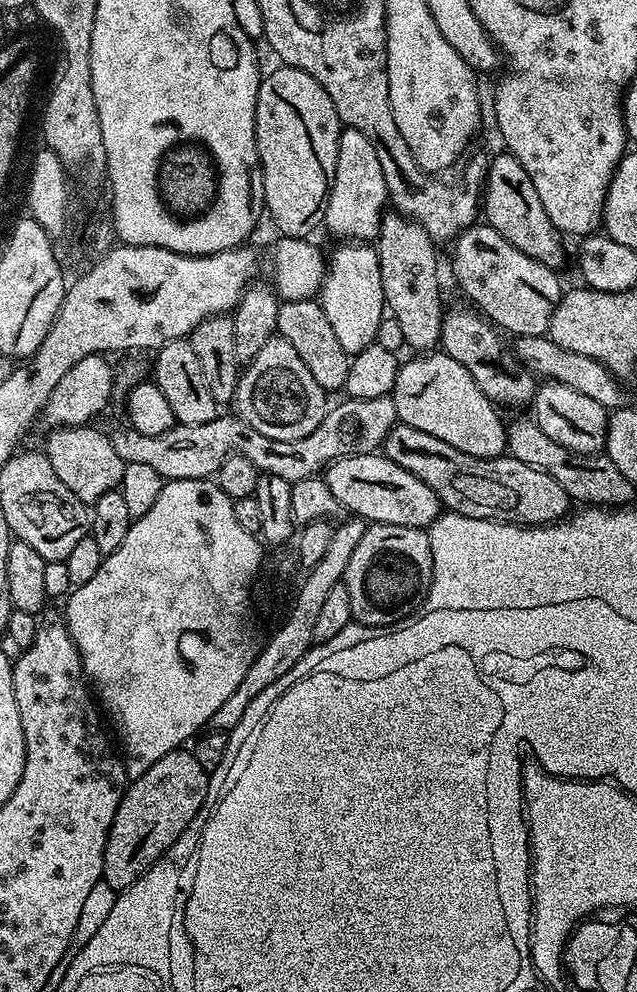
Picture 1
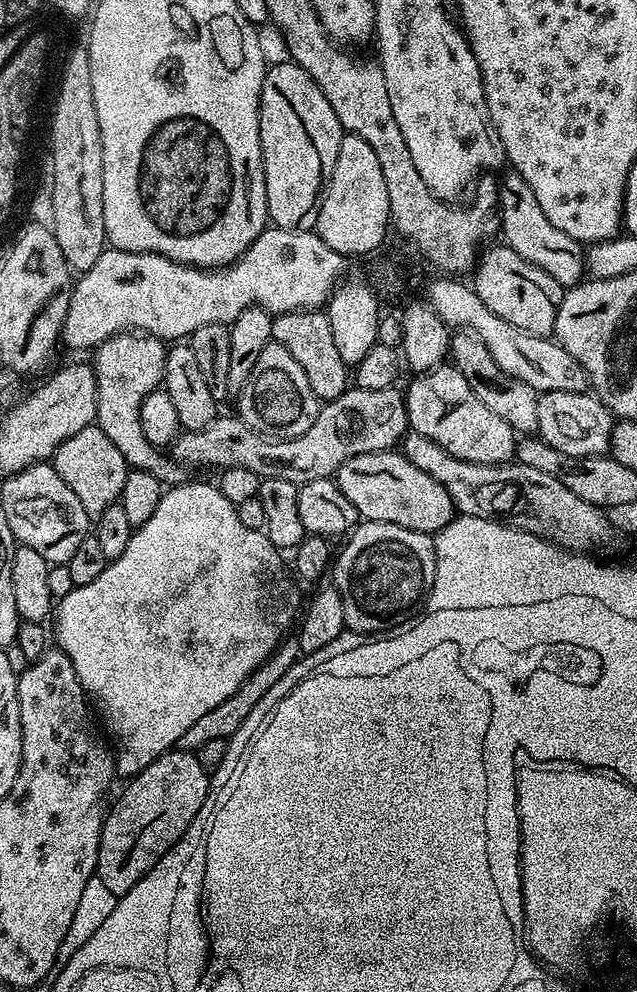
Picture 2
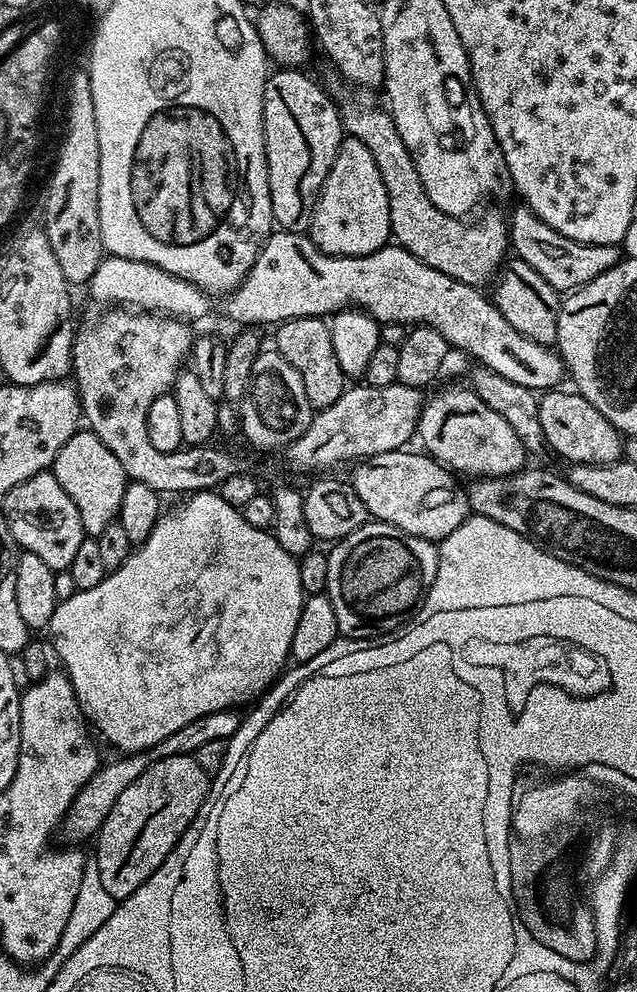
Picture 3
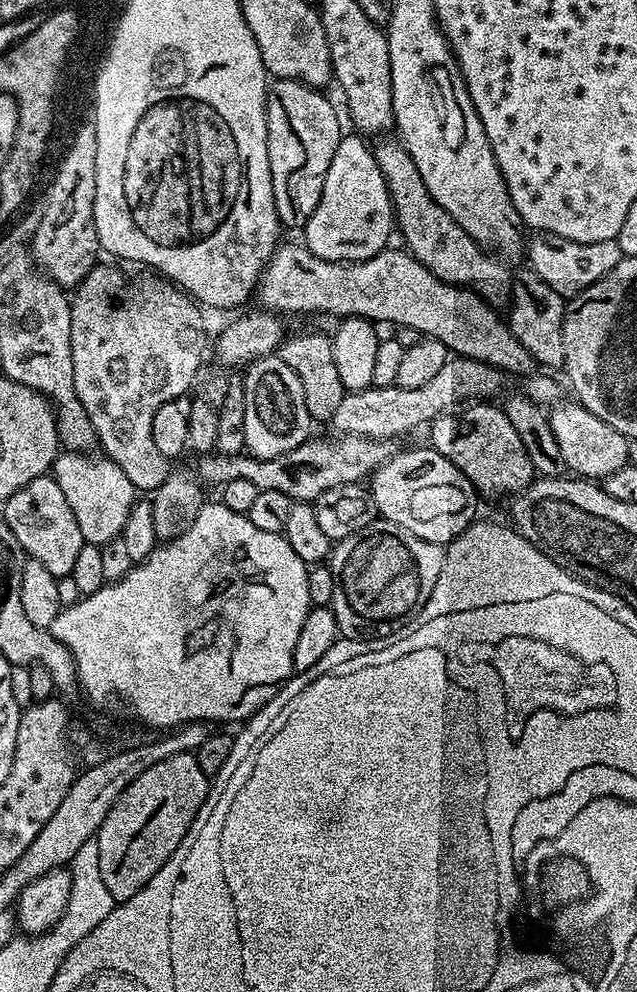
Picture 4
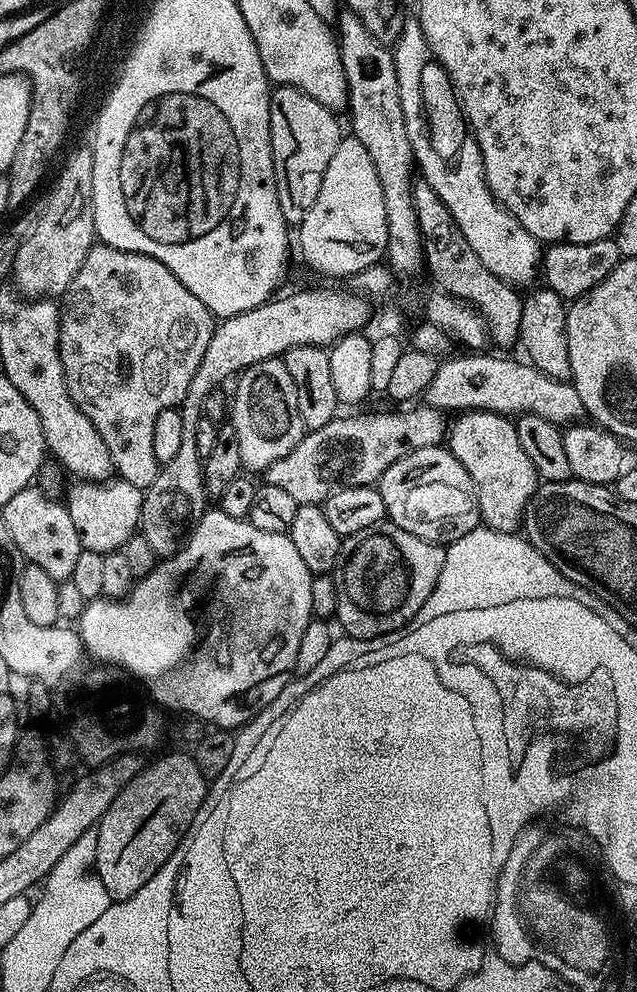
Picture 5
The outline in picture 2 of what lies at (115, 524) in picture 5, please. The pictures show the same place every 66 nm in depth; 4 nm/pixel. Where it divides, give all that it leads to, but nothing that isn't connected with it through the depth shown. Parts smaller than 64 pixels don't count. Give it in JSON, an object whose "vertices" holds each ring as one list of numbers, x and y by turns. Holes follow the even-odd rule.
{"vertices":[[98,426,83,428,78,430,78,434,66,438,66,442,62,442,52,455,50,463,58,478,74,490,78,502,82,502,82,510,86,510,92,518,100,516,102,510,119,501,130,471,126,458,122,458,122,450,118,450,118,446,114,446,114,442,110,442]]}

